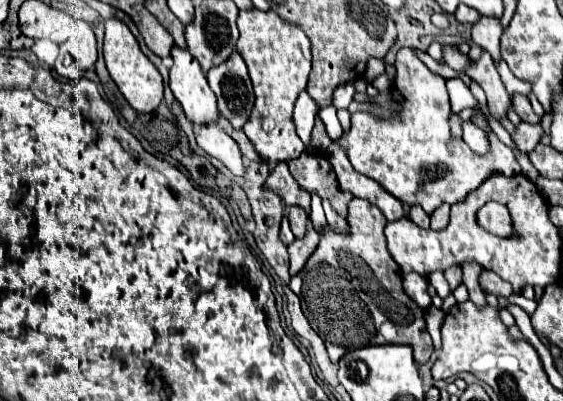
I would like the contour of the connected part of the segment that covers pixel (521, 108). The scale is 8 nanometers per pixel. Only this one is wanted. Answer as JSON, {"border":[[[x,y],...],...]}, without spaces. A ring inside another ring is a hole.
{"border":[[[514,94],[514,96],[512,96],[512,106],[514,106],[516,114],[518,114],[524,122],[536,124],[536,122],[540,120],[540,116],[536,116],[536,114],[534,114],[534,110],[532,110],[532,106],[530,106],[528,96],[524,96],[524,94]]]}

